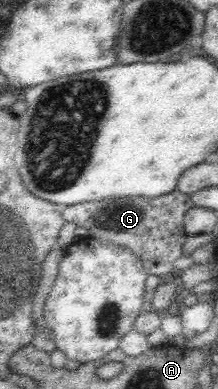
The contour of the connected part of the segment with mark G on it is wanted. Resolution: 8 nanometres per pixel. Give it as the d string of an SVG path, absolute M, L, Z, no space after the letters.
M175 189L164 196L98 202L59 207L59 213L65 222L88 229L90 237L113 242L131 251L143 262L149 276L168 277L174 273L173 263L184 254L183 245L187 241L184 216L194 207L191 196Z

